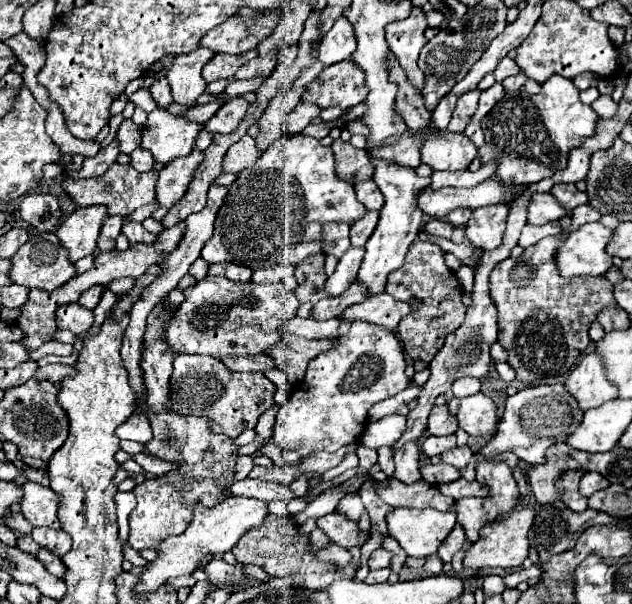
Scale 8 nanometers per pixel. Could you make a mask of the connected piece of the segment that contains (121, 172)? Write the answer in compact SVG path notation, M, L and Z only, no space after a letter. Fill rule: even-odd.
M111 165L107 169L107 173L103 177L93 177L93 179L65 179L63 181L63 189L65 193L69 193L73 197L73 201L77 205L105 205L109 209L109 215L121 215L127 217L131 215L135 209L155 201L155 183L157 183L157 171L151 169L147 173L139 173L135 171L131 165Z

